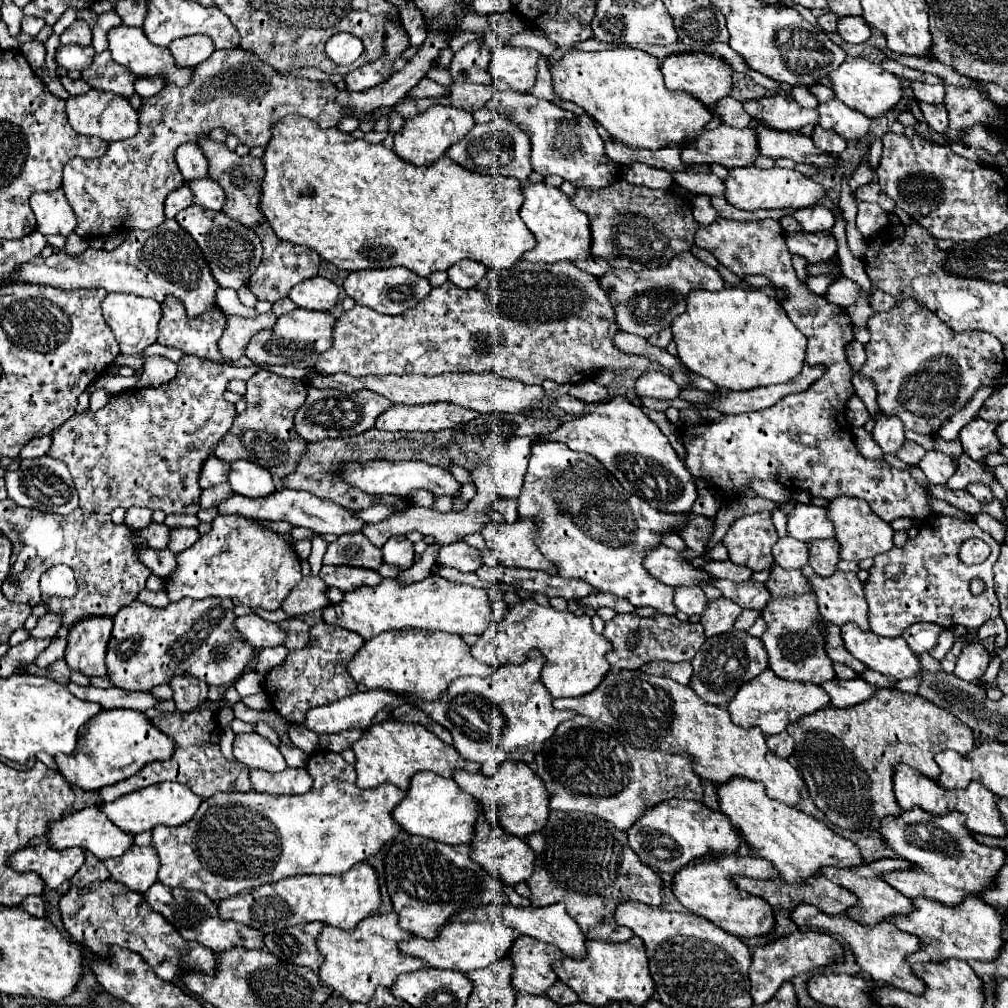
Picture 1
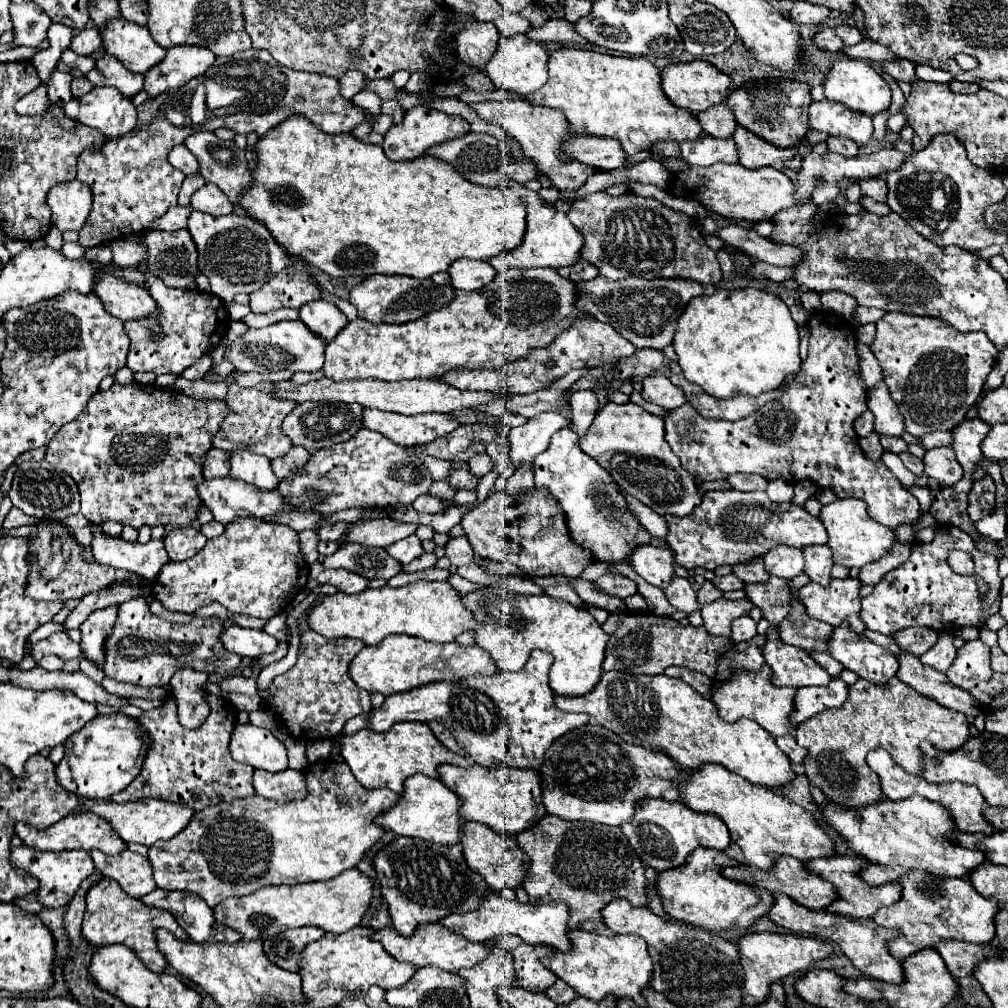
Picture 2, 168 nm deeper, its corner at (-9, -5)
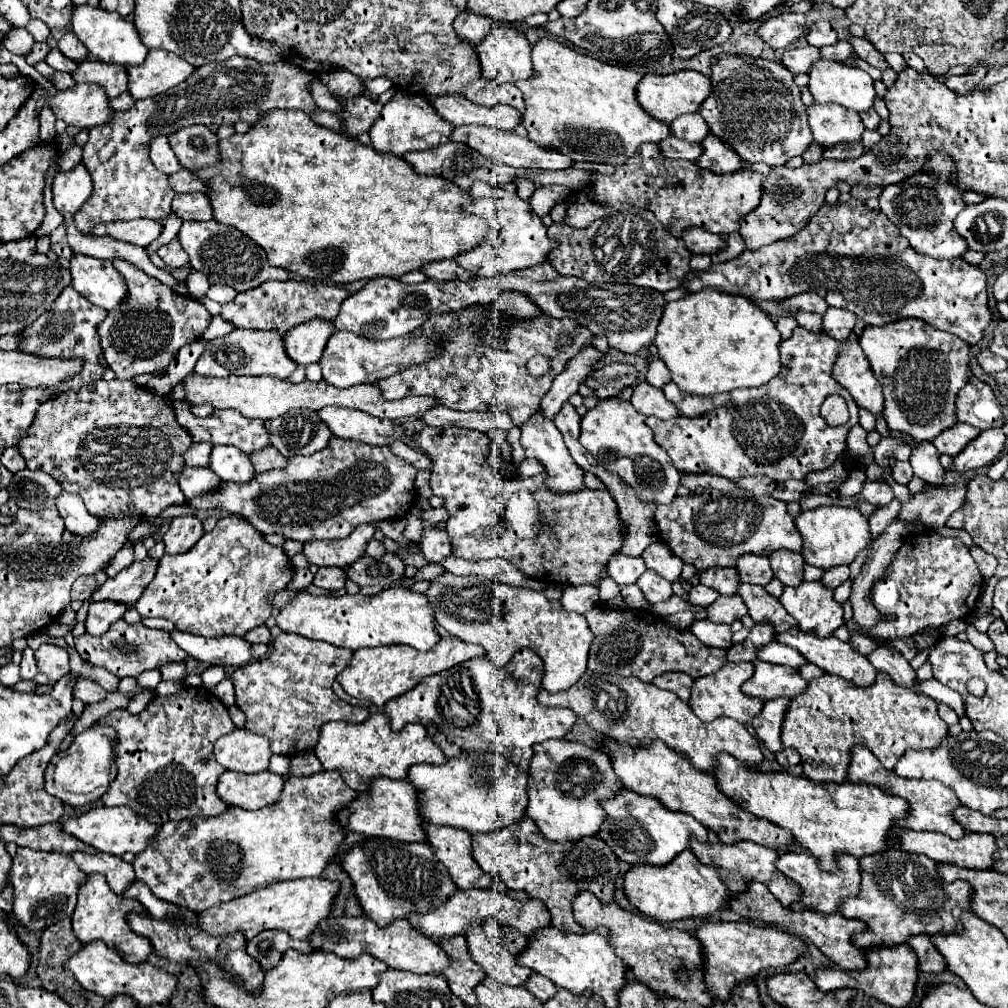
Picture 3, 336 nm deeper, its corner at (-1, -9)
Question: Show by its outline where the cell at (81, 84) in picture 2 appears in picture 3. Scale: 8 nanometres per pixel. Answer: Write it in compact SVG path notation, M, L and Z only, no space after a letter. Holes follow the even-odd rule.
M55 72L55 74L51 76L51 82L57 86L57 90L69 90L71 86L75 86L73 76L67 74L67 72Z

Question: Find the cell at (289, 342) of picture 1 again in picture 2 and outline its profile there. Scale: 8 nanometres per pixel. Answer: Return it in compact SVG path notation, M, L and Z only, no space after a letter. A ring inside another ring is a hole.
M275 322L265 328L251 328L247 334L225 346L225 358L235 366L237 372L271 372L271 370L293 370L293 372L317 372L325 362L325 342L311 336L303 322Z

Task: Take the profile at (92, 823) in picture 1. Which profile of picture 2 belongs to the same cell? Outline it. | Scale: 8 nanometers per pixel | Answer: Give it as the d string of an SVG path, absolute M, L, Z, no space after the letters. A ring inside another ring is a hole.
M83 812L83 814L69 814L67 818L59 820L57 824L45 828L45 830L37 830L25 822L17 822L15 824L15 834L31 848L35 850L53 850L53 852L61 852L61 850L101 850L105 854L119 854L123 852L127 846L123 846L123 842L119 842L119 838L115 838L115 834L111 834L111 828L101 820L95 818L95 814L91 812Z

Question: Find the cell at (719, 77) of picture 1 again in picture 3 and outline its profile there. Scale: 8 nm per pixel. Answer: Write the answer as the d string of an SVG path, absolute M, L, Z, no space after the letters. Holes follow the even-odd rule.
M681 70L681 72L667 74L667 76L645 74L641 78L641 82L637 84L639 104L645 108L647 114L651 114L653 118L667 122L667 124L671 124L675 118L679 118L683 114L697 112L699 106L703 104L703 100L707 98L707 94L711 94L711 80L695 70Z

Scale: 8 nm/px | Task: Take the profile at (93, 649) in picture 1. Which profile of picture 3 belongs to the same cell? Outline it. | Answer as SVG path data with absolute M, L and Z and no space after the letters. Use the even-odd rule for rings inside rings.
M93 602L89 606L89 614L85 620L87 634L91 636L101 636L109 630L109 626L119 620L125 614L127 606L117 604L117 602Z

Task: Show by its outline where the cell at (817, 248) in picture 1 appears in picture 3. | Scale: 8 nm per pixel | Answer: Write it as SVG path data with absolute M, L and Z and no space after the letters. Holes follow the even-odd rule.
M699 226L687 228L683 232L683 240L693 254L715 254L715 250L723 246L723 234L711 234Z

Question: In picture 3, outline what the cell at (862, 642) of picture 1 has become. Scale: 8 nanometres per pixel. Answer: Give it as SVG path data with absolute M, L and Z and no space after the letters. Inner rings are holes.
M791 628L789 632L781 634L777 638L779 642L799 650L811 664L823 668L827 674L835 674L835 676L841 676L849 682L853 682L855 686L871 686L871 682L875 682L875 676L877 676L877 670L871 666L871 662L867 660L867 656L859 654L851 644L847 642L841 642L839 638L835 636L827 636L827 638L819 638L817 634L807 634L799 628Z

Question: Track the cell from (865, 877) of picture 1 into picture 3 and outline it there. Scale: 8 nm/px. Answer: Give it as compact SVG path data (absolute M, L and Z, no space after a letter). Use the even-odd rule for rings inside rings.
M781 854L775 862L775 866L787 874L787 878L791 878L793 882L797 882L803 890L803 898L801 902L793 904L791 910L817 910L817 912L823 912L823 914L831 914L831 912L837 912L841 908L841 904L847 900L847 898L853 898L857 892L859 892L859 886L861 886L861 866L859 866L859 860L853 858L853 856L847 856L847 854L841 854L839 856L839 864L841 864L841 872L837 874L829 874L829 872L823 872L819 868L819 860L811 858L809 854Z

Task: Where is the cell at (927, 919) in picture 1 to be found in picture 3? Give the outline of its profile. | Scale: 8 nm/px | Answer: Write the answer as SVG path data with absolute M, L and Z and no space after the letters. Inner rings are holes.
M891 848L885 854L861 858L861 868L863 868L863 884L861 884L859 894L855 898L849 898L839 910L847 918L863 920L869 926L867 932L853 938L855 946L863 950L877 948L877 946L891 948L891 946L905 944L907 938L915 934L953 934L963 928L961 914L971 908L971 898L973 898L971 886L963 880L957 880L951 884L943 882L943 878L937 872L937 864L931 858L925 858L923 854L913 854L913 852L905 852L899 848Z

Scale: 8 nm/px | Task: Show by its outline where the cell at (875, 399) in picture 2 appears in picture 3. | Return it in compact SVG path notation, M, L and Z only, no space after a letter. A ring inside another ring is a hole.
M841 342L841 352L833 372L835 380L849 390L859 408L869 410L877 418L883 416L883 390L857 342Z

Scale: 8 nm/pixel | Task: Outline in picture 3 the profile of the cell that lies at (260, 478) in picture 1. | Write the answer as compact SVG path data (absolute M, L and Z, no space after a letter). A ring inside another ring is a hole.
M213 446L209 468L225 482L231 480L243 484L255 478L255 468L251 466L249 456L235 450L235 446Z

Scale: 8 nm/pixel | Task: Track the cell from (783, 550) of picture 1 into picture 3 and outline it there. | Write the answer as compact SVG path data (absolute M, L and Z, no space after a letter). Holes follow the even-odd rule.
M743 554L737 562L737 572L741 576L741 582L747 584L759 584L765 586L773 580L771 560L767 556L755 556L755 554Z

